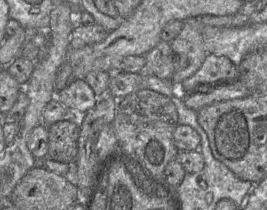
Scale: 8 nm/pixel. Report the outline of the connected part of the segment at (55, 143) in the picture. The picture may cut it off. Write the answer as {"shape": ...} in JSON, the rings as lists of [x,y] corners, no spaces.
{"shape":[[[75,120],[58,121],[46,126],[48,130],[46,158],[65,164],[74,162],[79,137],[79,126]]]}

